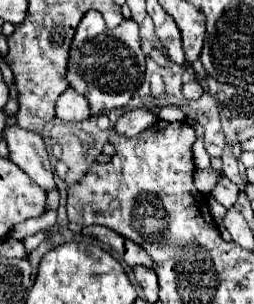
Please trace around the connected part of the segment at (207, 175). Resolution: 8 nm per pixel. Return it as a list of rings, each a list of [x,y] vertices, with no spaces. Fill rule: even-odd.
[[[211,167],[209,169],[197,169],[195,171],[195,177],[193,177],[193,183],[195,187],[201,191],[201,193],[207,193],[211,191],[211,187],[217,183],[217,171],[213,171]]]

